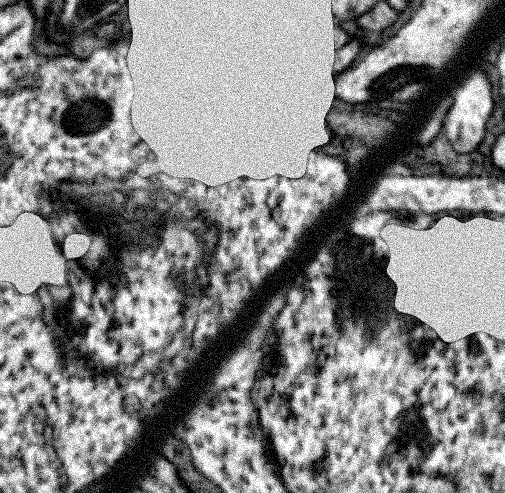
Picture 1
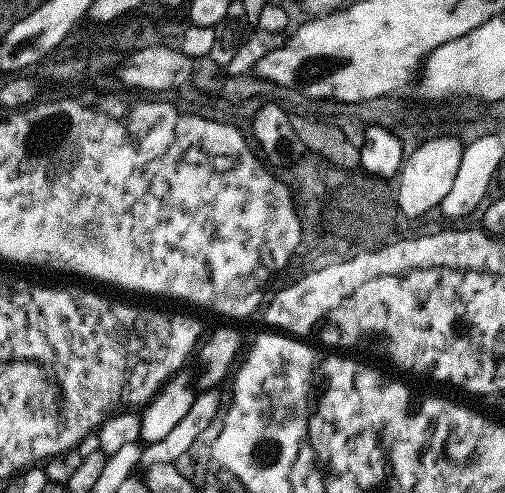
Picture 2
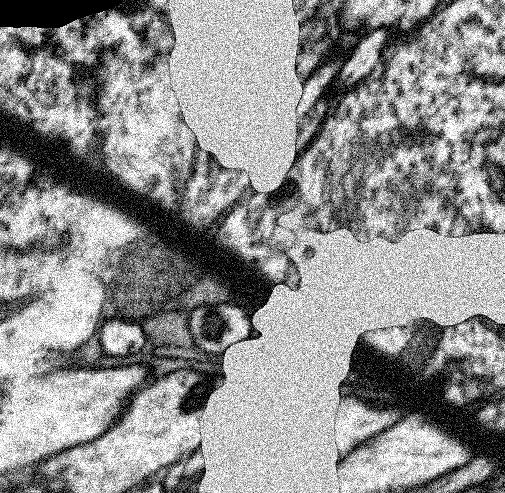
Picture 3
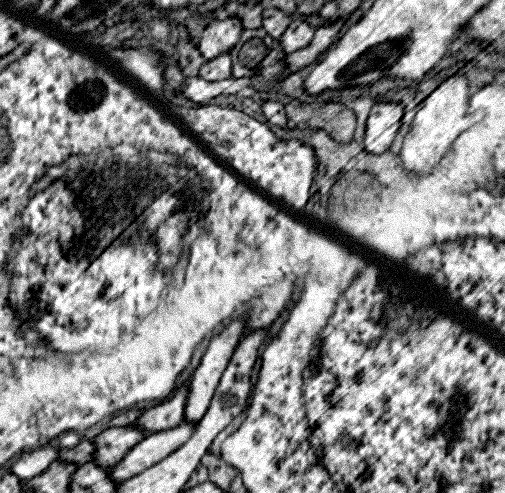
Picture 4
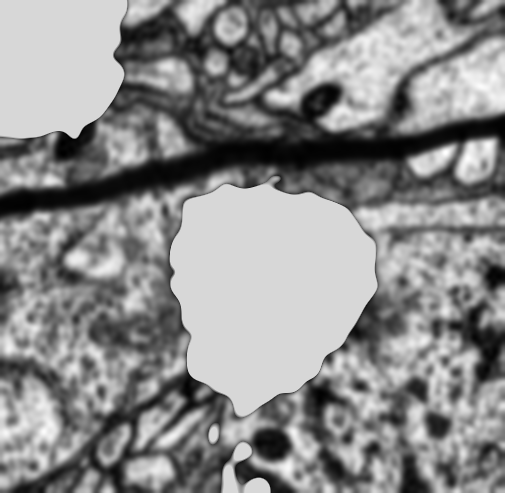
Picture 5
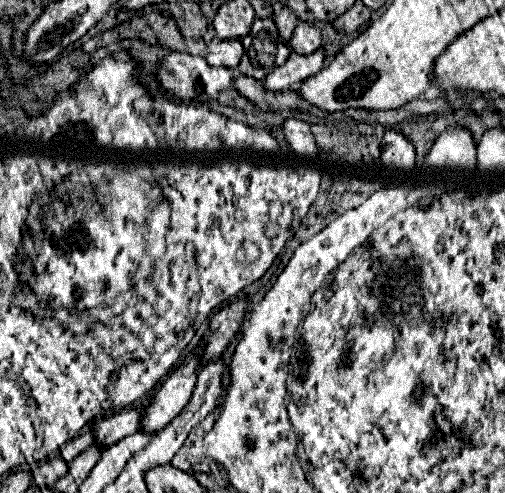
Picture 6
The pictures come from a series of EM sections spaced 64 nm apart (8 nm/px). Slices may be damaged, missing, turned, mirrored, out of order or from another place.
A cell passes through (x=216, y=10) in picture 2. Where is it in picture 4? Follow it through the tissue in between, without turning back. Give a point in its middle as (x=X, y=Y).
(x=220, y=36)

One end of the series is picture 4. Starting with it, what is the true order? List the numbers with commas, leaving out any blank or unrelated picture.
4, 1, 6, 2, 5, 3

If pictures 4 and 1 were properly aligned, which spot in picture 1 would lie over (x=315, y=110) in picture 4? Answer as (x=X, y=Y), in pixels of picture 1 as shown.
(x=357, y=111)

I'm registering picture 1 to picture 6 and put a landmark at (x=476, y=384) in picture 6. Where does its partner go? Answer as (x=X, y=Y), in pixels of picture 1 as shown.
(x=444, y=384)

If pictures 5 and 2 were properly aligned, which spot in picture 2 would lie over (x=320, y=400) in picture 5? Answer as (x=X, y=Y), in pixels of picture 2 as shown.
(x=317, y=403)

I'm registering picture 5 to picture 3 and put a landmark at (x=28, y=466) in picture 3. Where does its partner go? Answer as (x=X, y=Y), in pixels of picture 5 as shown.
(x=467, y=51)

